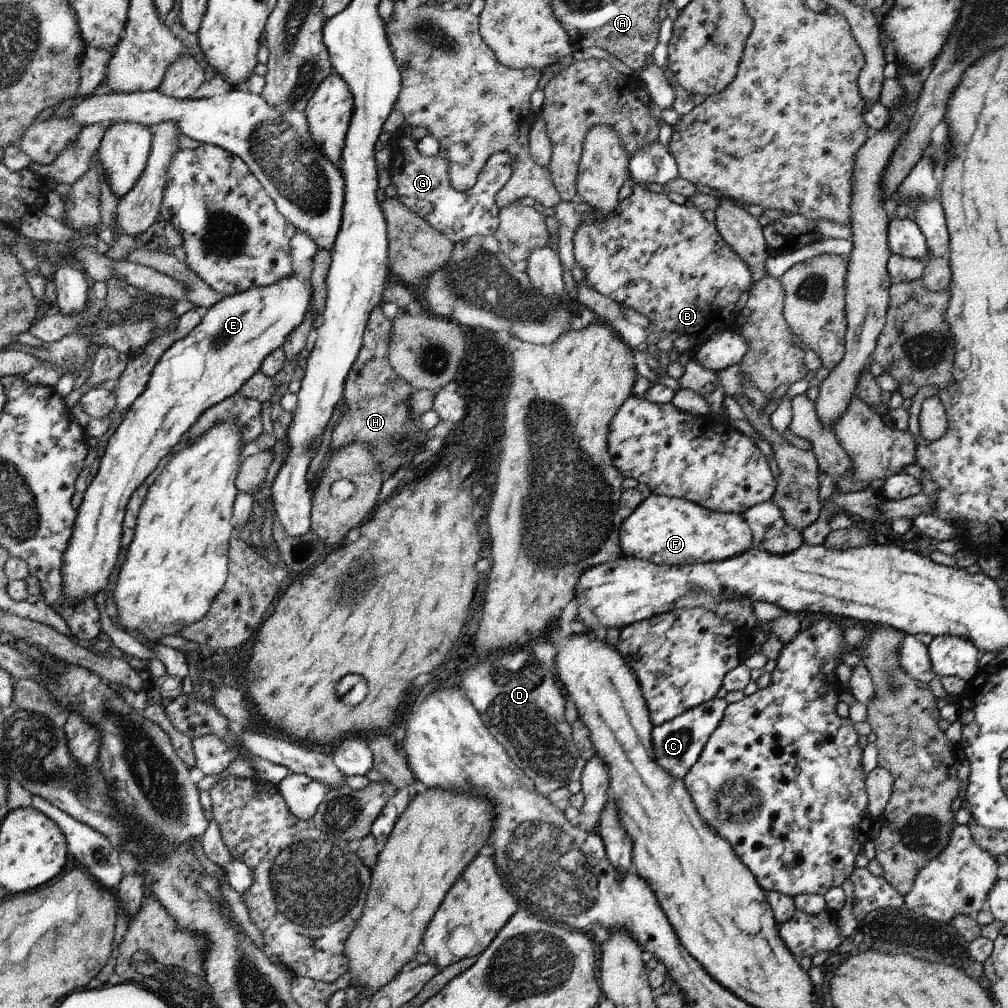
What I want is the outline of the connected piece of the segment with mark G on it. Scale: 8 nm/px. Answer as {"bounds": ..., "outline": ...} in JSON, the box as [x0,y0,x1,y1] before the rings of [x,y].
{"bounds":[386,126,517,243],"outline":[[[410,126],[398,129],[394,133],[392,143],[386,150],[386,164],[391,177],[391,182],[396,186],[398,200],[402,201],[414,214],[421,216],[430,226],[444,233],[453,243],[466,240],[471,236],[488,236],[497,232],[498,226],[498,206],[497,197],[500,190],[508,184],[513,176],[513,170],[517,166],[517,158],[510,153],[498,151],[490,157],[486,168],[478,175],[478,182],[470,190],[458,191],[450,184],[448,158],[441,158],[438,155],[427,157],[416,149],[417,142],[410,139]]]}

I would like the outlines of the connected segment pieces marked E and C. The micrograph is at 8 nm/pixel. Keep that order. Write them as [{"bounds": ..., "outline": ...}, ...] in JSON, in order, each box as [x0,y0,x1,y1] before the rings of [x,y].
[{"bounds":[64,273,313,605],"outline":[[[294,273],[273,285],[245,290],[244,293],[226,295],[222,300],[202,312],[200,324],[183,339],[176,342],[160,357],[153,368],[146,390],[131,404],[122,423],[108,440],[100,458],[100,467],[92,483],[85,490],[84,501],[78,509],[72,541],[65,552],[64,575],[67,605],[75,605],[106,589],[108,576],[114,570],[120,554],[122,520],[128,512],[130,497],[158,471],[166,456],[182,442],[189,428],[196,424],[201,414],[229,396],[236,394],[241,386],[261,370],[264,360],[274,350],[282,348],[289,334],[302,324],[305,314],[312,306],[313,288],[310,283],[299,280]]]},{"bounds":[651,697,728,779],"outline":[[[714,697],[712,700],[687,710],[676,718],[654,727],[651,732],[651,745],[655,763],[674,778],[683,779],[691,766],[694,766],[694,763],[700,758],[704,745],[721,723],[725,708],[728,705],[725,698]]]}]

